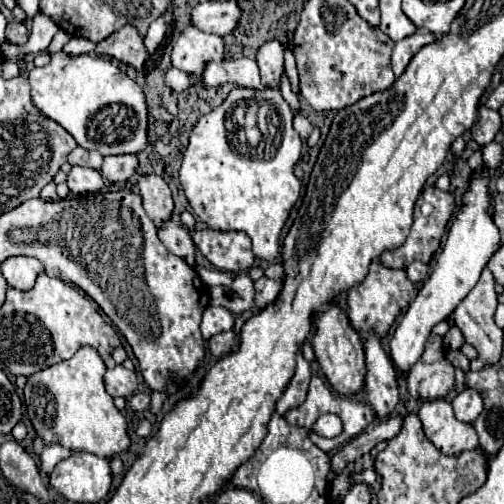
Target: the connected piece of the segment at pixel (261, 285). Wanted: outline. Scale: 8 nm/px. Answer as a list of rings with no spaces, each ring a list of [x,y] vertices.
[[[266,277],[258,279],[256,281],[256,309],[262,311],[268,305],[272,305],[278,299],[280,289],[282,289],[282,285],[272,281],[272,279],[266,279]]]

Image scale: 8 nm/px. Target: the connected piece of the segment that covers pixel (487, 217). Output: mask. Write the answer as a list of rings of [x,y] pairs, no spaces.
[[[482,165],[480,169],[476,169],[470,175],[468,189],[462,197],[462,207],[458,209],[456,219],[448,231],[448,239],[442,249],[442,255],[438,257],[436,267],[432,269],[430,277],[424,281],[424,287],[418,291],[416,299],[410,303],[406,315],[402,317],[400,325],[396,327],[396,331],[392,335],[390,357],[392,357],[394,369],[402,375],[408,375],[412,365],[420,359],[432,327],[450,317],[450,313],[456,309],[456,305],[476,285],[488,259],[498,249],[500,233],[498,233],[498,227],[494,225],[492,213],[490,213],[490,193],[488,193],[490,179],[492,177],[490,177],[486,165]]]

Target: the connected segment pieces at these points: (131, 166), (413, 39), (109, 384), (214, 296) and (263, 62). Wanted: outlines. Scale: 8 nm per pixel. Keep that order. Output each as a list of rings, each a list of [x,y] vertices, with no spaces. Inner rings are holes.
[[[108,155],[104,157],[104,165],[102,165],[102,175],[112,181],[126,181],[138,167],[138,159],[136,155]]]
[[[416,31],[414,35],[402,39],[396,43],[394,51],[392,51],[392,69],[394,69],[394,75],[400,77],[404,73],[404,69],[408,67],[410,59],[428,43],[434,43],[436,41],[436,35],[430,33],[430,31]]]
[[[116,365],[114,369],[108,369],[104,375],[104,385],[106,391],[112,397],[124,397],[130,399],[138,387],[138,379],[136,379],[136,371],[130,371],[122,365]]]
[[[238,275],[228,287],[210,287],[210,303],[222,305],[234,313],[252,309],[254,307],[254,281],[248,275]]]
[[[268,41],[258,49],[256,63],[260,67],[260,77],[264,87],[280,87],[280,77],[284,73],[284,47],[278,41]]]

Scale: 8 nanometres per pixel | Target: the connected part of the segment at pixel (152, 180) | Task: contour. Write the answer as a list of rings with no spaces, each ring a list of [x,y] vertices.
[[[154,173],[142,175],[138,179],[138,189],[140,189],[140,197],[144,201],[144,209],[146,209],[148,217],[156,223],[156,227],[158,227],[158,221],[170,219],[174,203],[172,203],[170,189],[160,175],[154,175]]]

